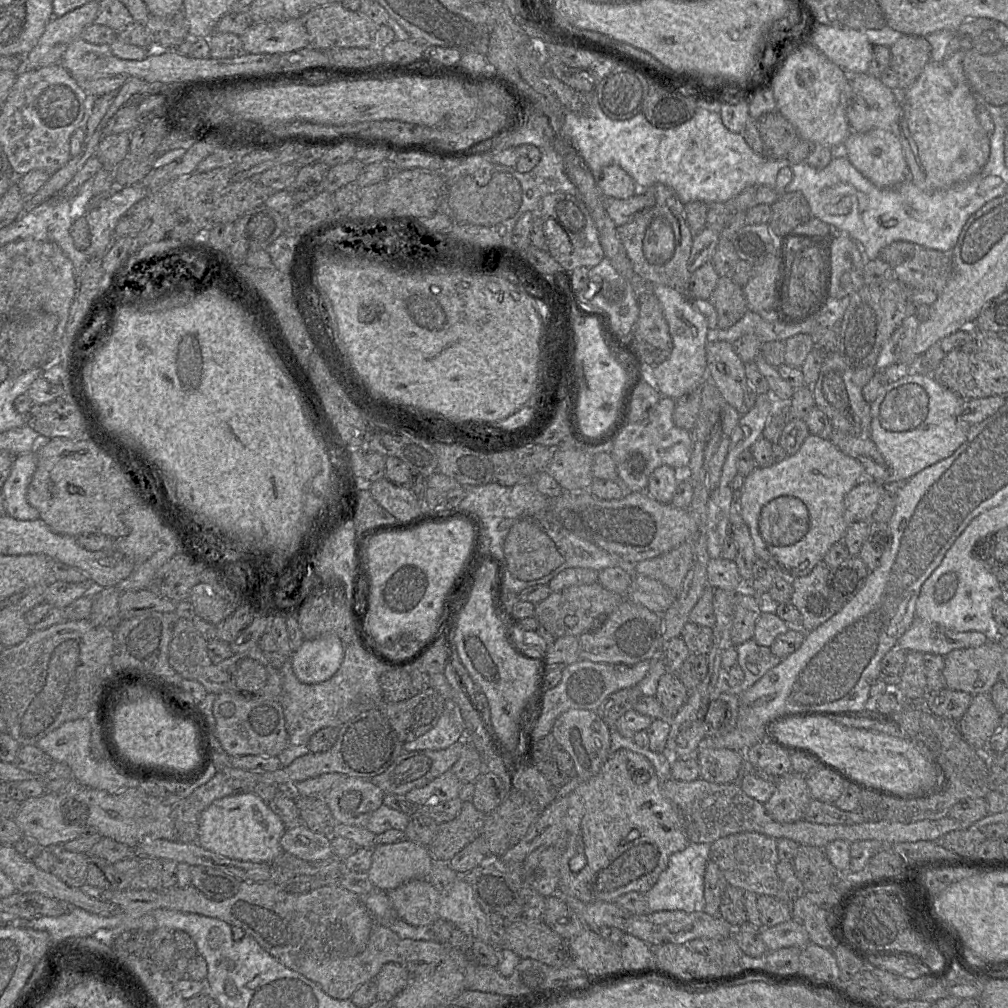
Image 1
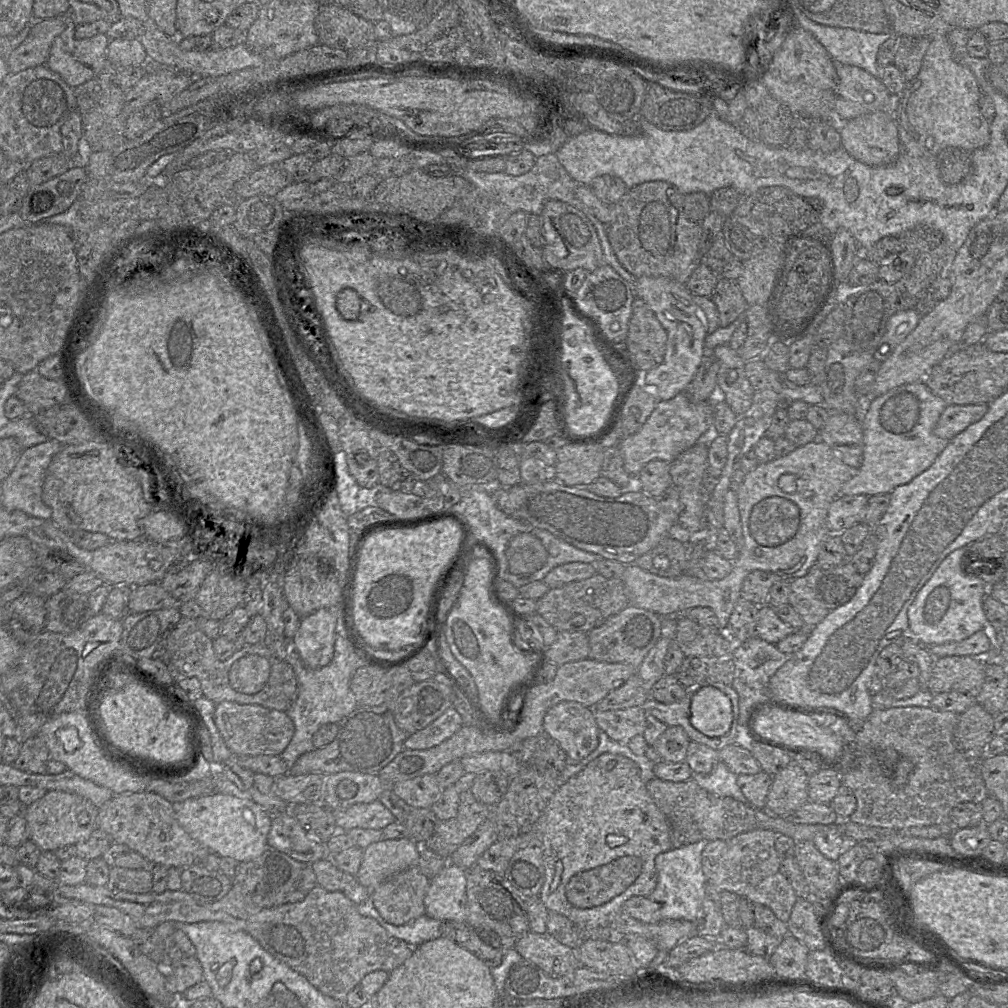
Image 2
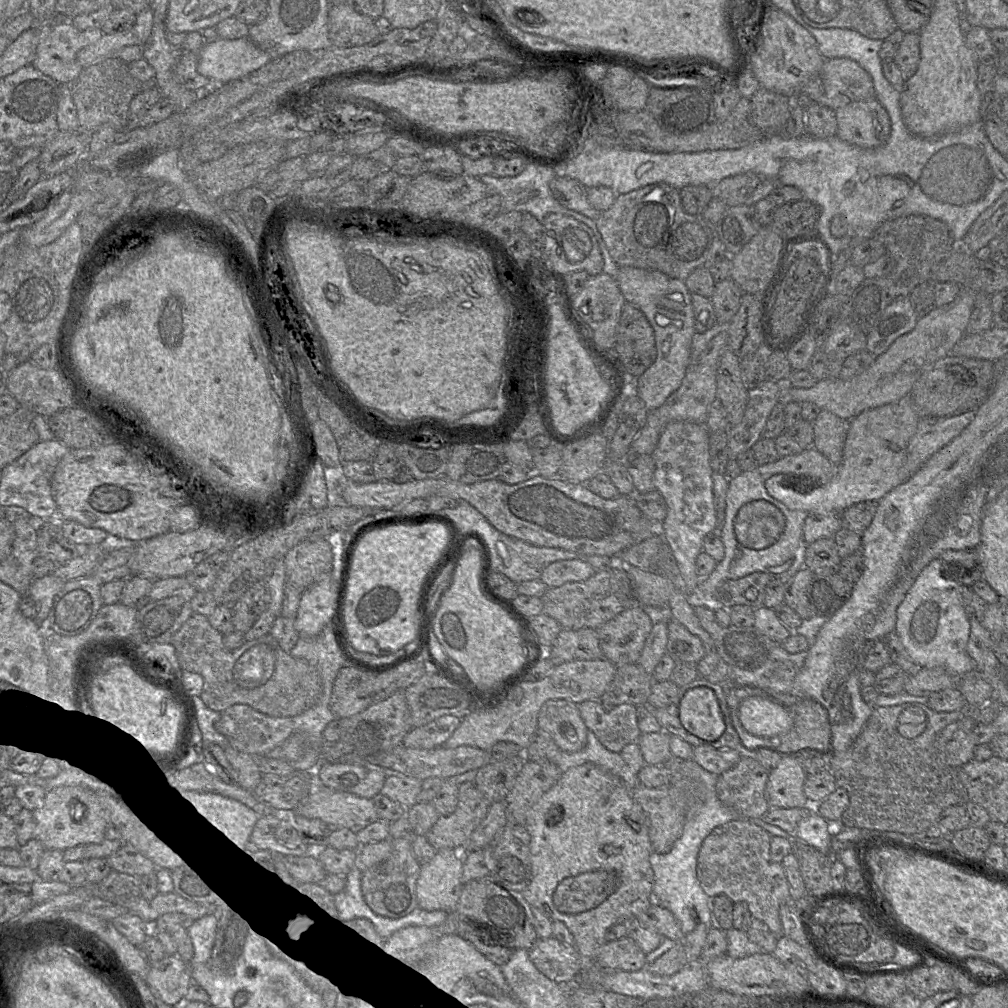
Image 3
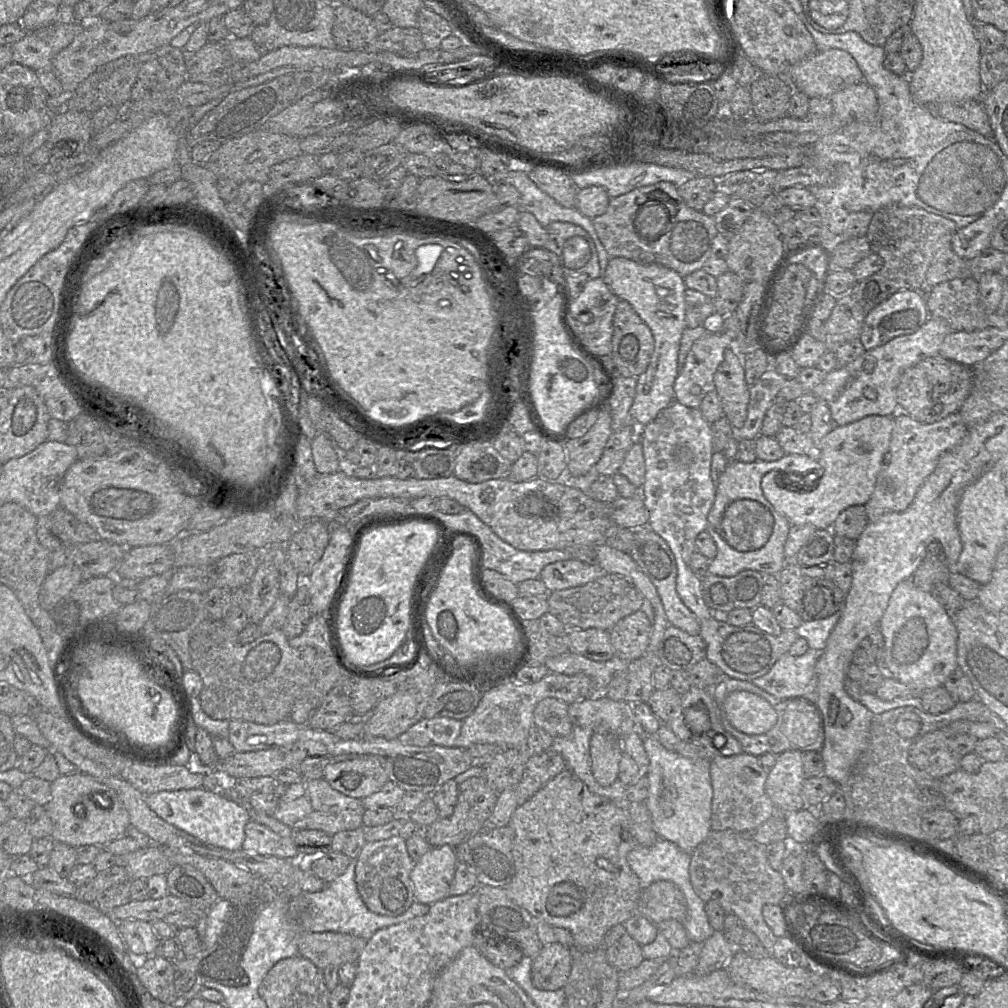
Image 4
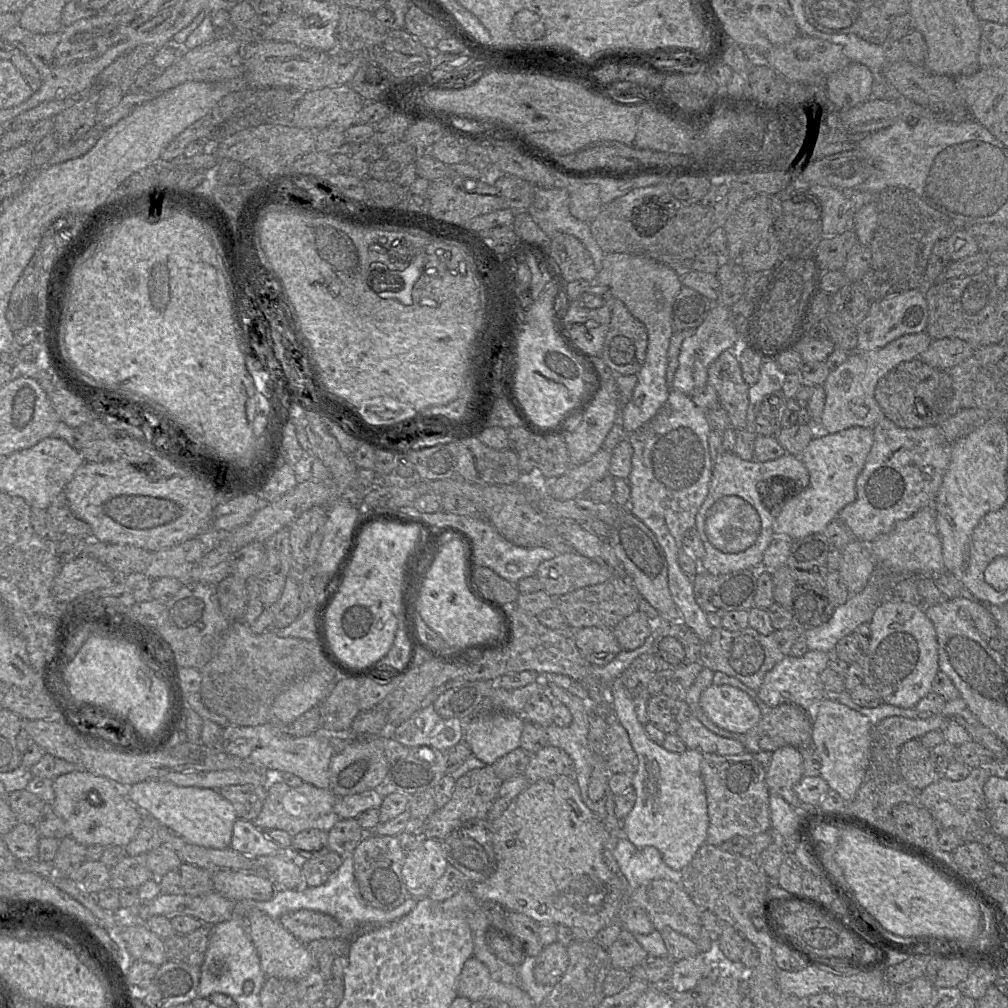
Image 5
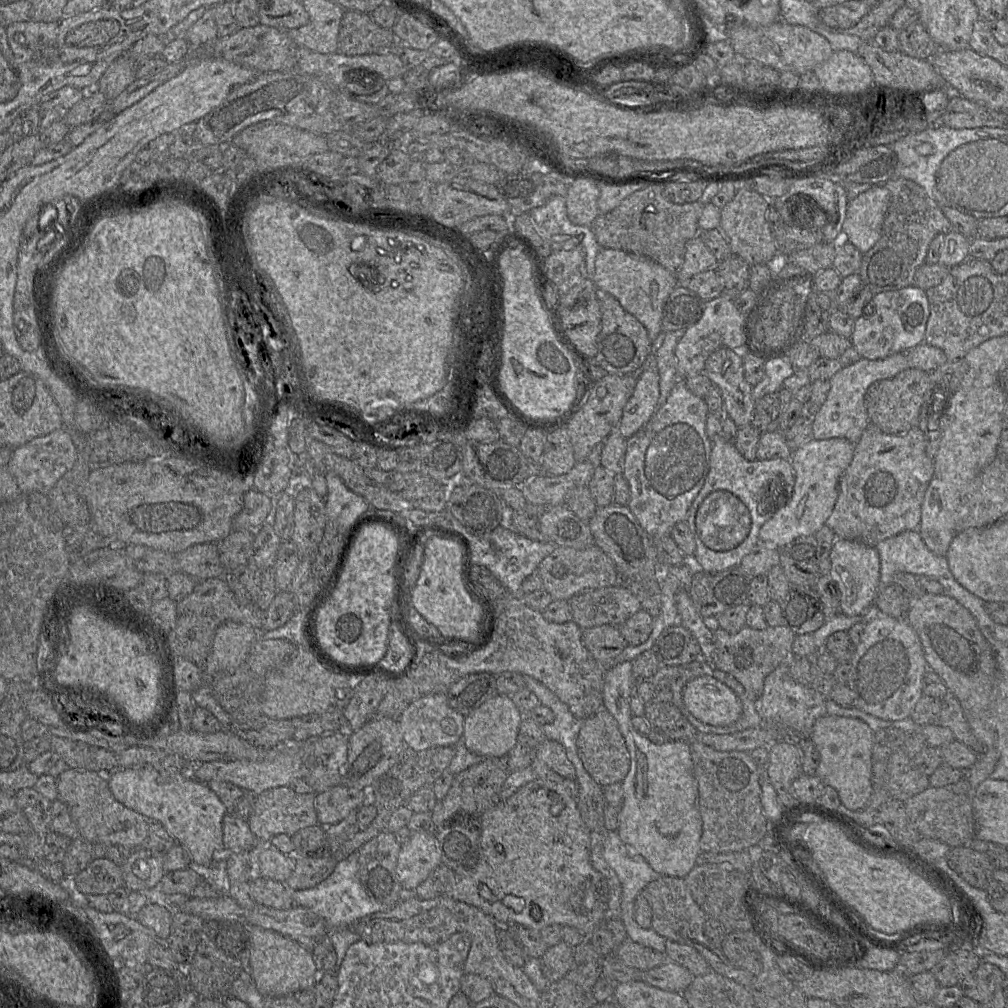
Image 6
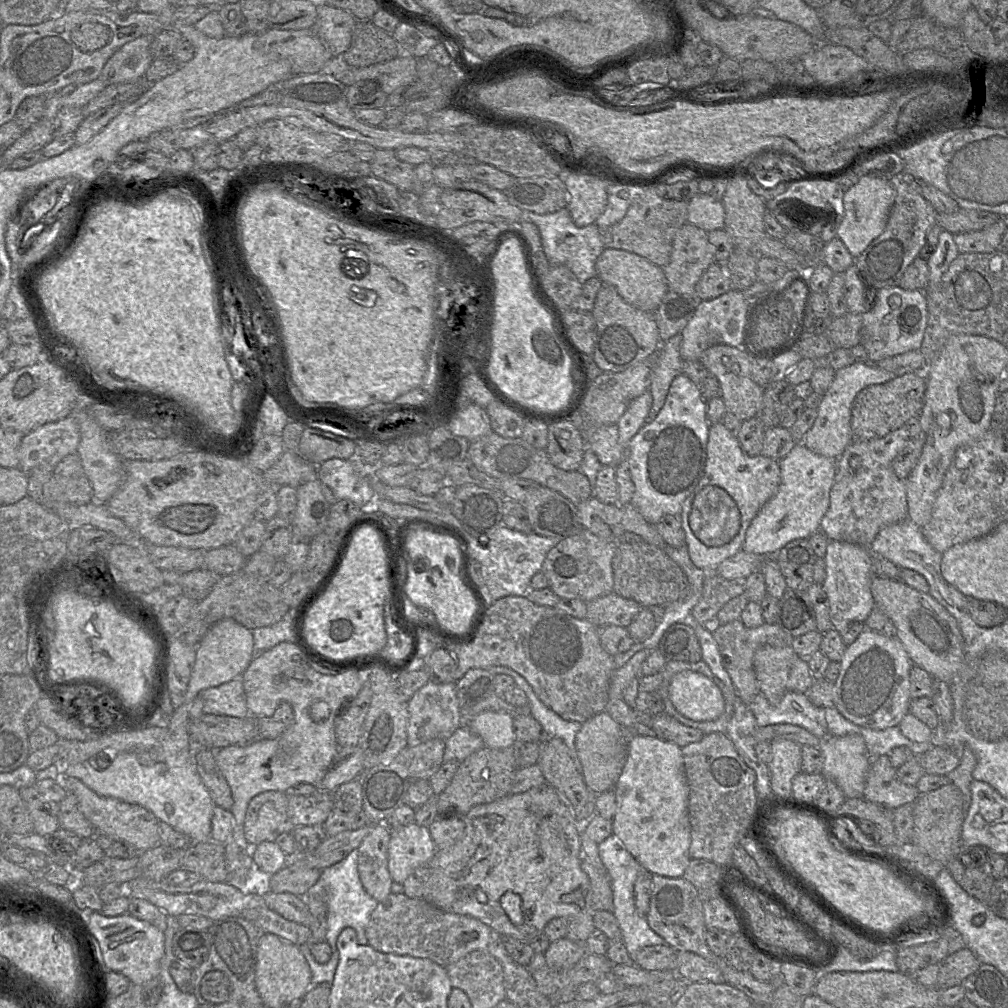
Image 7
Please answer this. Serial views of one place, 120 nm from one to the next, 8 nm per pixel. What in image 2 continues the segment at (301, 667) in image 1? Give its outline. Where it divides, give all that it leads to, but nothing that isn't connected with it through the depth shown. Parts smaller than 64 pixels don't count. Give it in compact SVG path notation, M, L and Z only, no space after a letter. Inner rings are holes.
M320 608L301 618L292 642L307 668L320 669L333 659L336 635L337 608Z

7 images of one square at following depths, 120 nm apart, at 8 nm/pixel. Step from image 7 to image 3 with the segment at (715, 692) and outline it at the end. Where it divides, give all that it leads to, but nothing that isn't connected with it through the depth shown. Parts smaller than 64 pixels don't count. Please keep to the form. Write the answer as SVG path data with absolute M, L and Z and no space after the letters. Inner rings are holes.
M767 695L746 698L739 706L742 727L757 737L776 737L789 733L794 727L794 716Z

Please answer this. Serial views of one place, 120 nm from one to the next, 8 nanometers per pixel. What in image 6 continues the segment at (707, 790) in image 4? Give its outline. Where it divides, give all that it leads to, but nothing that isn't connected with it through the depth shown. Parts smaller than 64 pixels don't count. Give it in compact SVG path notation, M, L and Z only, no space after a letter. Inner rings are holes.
M632 661L607 668L603 684L603 708L617 720L630 753L630 770L622 781L624 801L617 832L621 840L639 853L663 876L685 878L701 853L702 819L698 806L698 783L694 777L690 743L668 741L657 745L641 735L631 723Z

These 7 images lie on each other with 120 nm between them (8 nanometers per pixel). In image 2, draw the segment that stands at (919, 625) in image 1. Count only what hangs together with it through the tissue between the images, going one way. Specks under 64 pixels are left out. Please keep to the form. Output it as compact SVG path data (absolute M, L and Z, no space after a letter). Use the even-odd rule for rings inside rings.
M983 630L958 641L925 646L934 658L947 656L985 656L990 649L990 640Z

